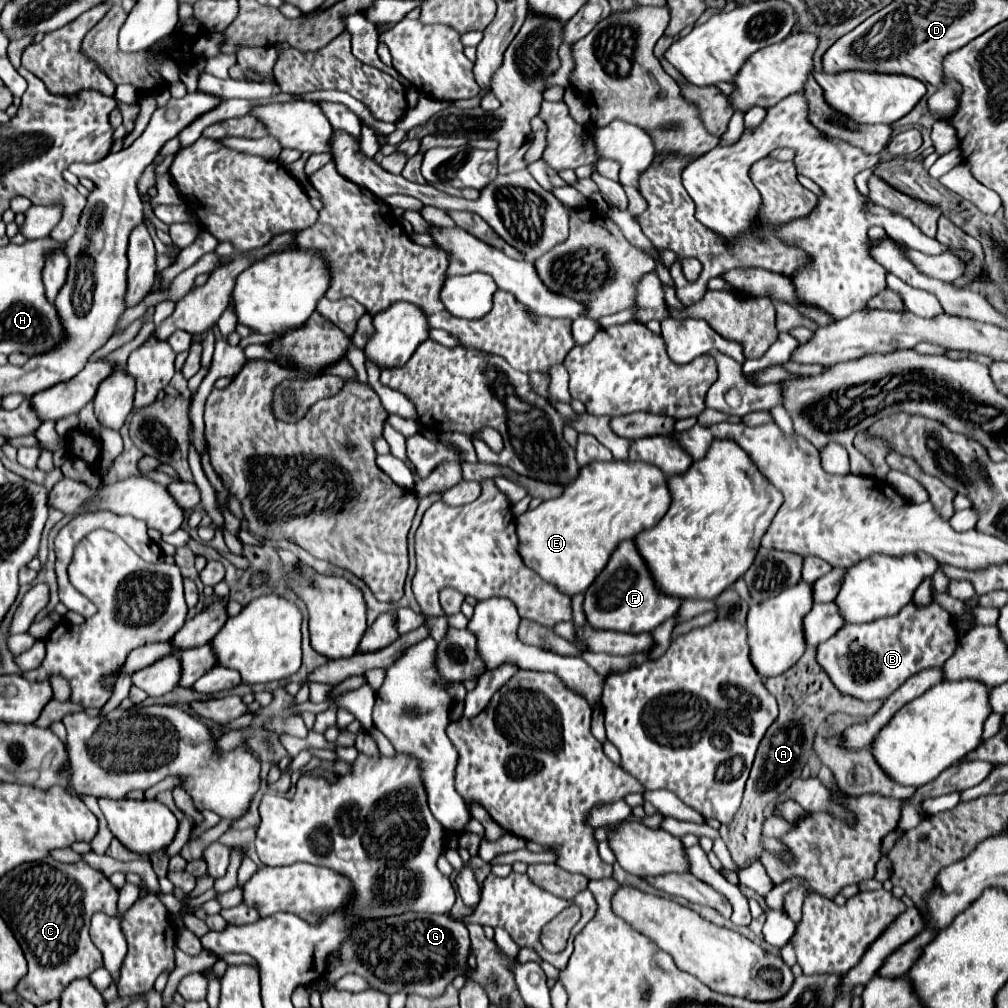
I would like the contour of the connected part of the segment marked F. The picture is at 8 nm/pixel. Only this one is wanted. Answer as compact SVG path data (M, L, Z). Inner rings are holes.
M624 540L612 552L604 572L592 582L592 586L584 592L584 614L588 626L596 630L612 630L612 632L626 632L626 634L642 634L652 632L664 620L668 620L678 608L682 600L664 596L656 590L646 564L638 556L634 542Z

